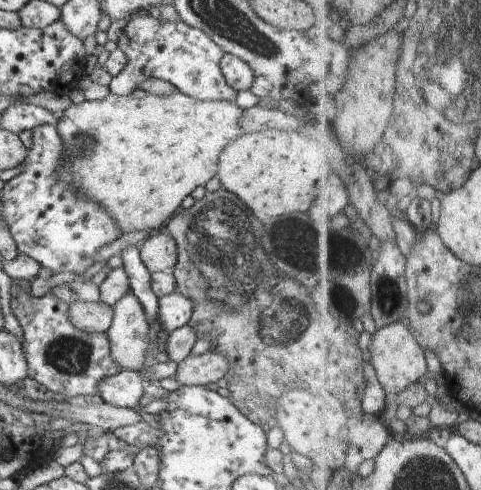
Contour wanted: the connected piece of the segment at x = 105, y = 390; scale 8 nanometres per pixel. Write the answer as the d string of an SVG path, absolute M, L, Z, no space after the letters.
M122 370L100 381L100 396L114 407L134 408L144 393L144 379L139 371Z

